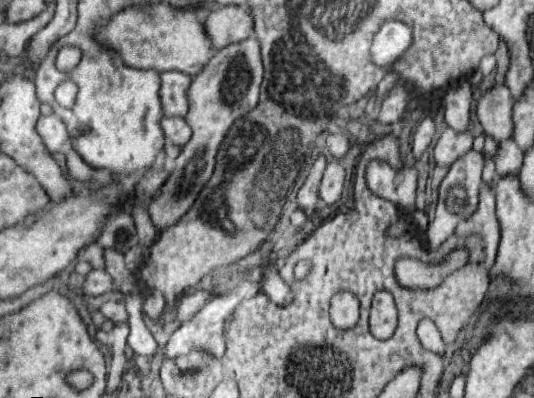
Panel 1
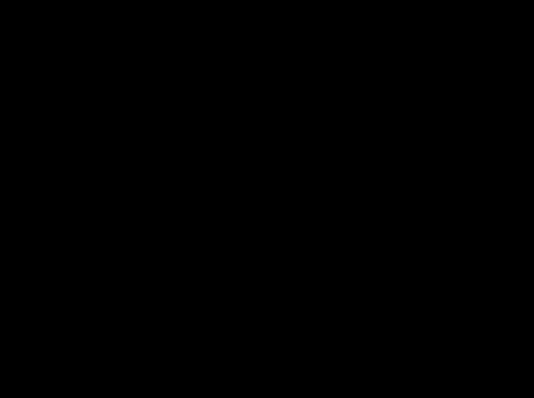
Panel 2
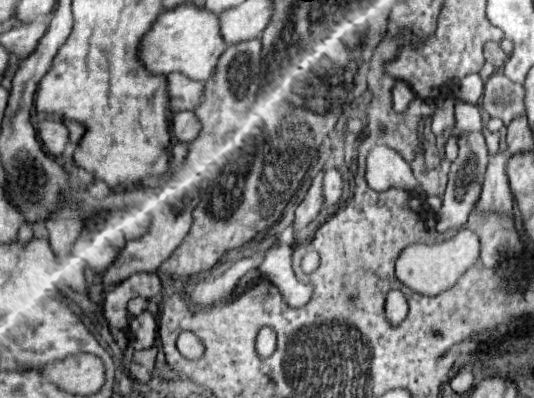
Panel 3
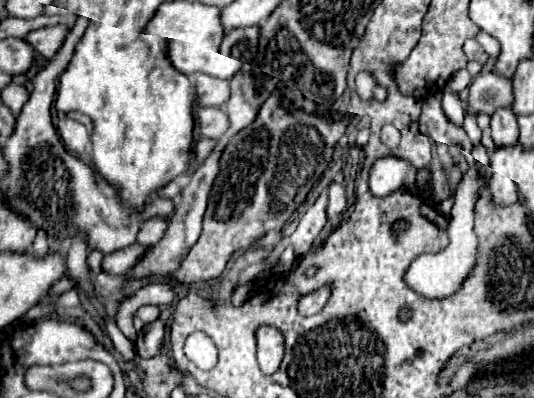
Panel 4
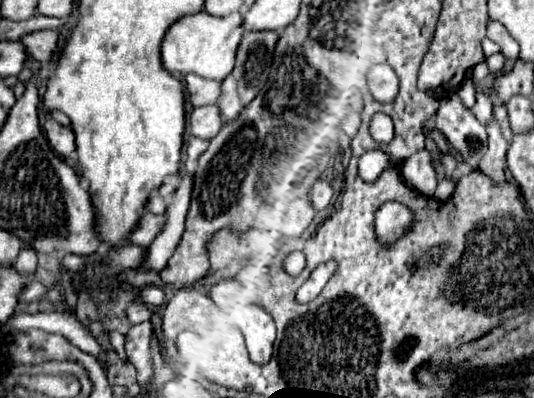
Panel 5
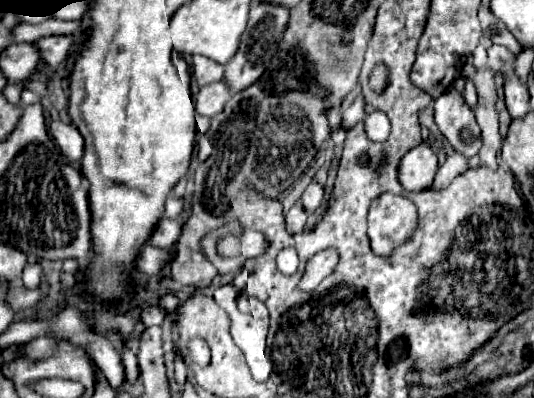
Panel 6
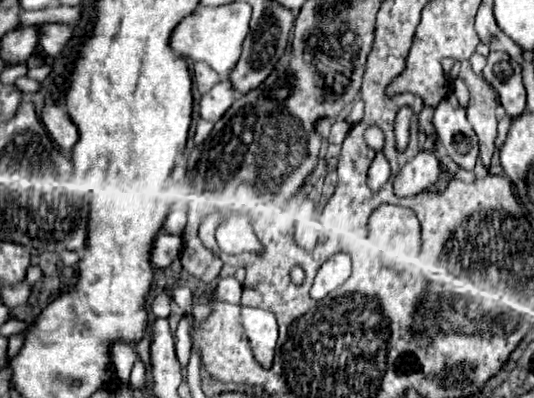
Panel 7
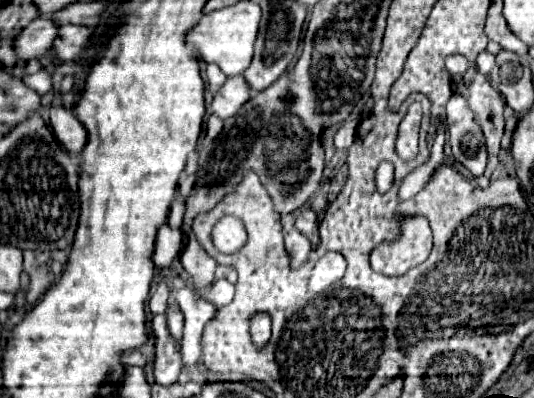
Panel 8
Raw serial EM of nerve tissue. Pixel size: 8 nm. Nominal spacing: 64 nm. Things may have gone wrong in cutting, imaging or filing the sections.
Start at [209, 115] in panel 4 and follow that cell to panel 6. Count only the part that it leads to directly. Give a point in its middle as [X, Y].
[211, 100]

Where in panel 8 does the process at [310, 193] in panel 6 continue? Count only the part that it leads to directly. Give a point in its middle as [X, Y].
[307, 222]

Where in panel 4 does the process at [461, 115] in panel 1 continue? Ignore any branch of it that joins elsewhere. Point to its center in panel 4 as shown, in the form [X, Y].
[462, 79]

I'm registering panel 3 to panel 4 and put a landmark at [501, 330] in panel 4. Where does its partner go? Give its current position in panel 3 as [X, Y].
[494, 322]

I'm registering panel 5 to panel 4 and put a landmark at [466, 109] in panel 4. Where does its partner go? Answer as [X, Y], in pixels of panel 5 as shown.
[481, 106]

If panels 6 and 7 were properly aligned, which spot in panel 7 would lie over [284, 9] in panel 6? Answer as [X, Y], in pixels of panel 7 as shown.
[281, 18]

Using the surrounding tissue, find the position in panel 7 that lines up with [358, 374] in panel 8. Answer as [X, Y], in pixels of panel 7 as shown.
[364, 376]

